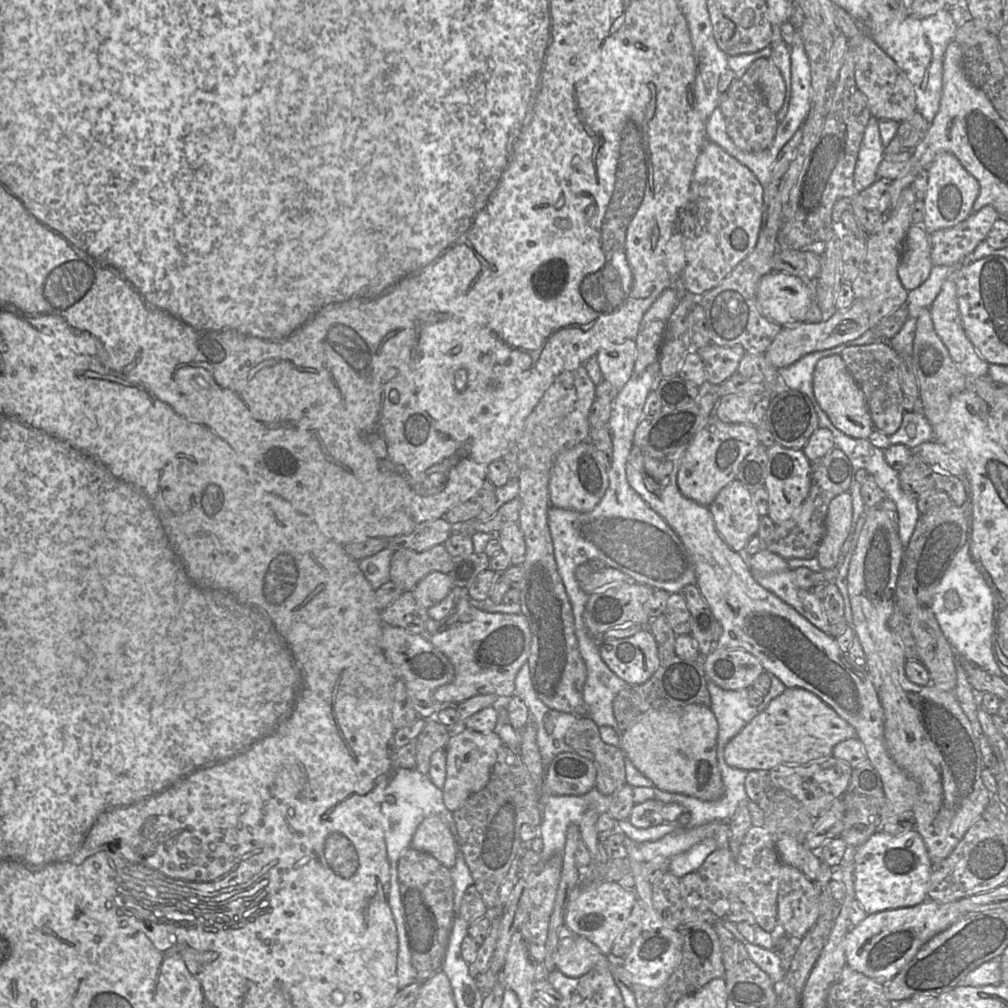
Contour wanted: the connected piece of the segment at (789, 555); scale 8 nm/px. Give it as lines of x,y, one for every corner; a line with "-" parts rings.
837,447
811,462
811,488
807,498
790,519
777,525
772,536
765,541
766,549
785,560
815,558
826,532
829,504
836,496
849,492
854,473
849,458

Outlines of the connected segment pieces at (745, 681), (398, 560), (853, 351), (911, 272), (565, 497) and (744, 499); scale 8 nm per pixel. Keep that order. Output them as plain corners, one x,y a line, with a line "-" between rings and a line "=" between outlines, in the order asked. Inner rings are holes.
715,649
704,658
708,680
724,690
739,690
752,687
754,681
765,672
761,662
743,649
=
436,545
422,552
400,549
394,552
390,563
390,579
403,592
411,591
431,572
449,574
454,558
444,545
=
879,340
866,345
848,346
841,352
840,357
843,359
849,373
865,396
875,430
878,430
887,436
894,434
901,427
903,414
905,412
902,406
904,393
901,389
899,379
900,358
895,350
888,341
=
912,224
906,234
897,273
902,285
910,291
924,283
933,267
928,231
=
588,440
565,450
558,456
550,471
548,489
551,506
578,512
592,510
607,490
608,472
606,455
=
734,480
723,487
708,508
716,530
733,551
742,552
749,540
757,535
761,516
753,502
751,491
741,482

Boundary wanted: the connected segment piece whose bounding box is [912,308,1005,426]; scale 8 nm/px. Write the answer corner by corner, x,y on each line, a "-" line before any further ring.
929,308
920,309
916,317
912,364
919,386
921,412
931,426
937,425
943,419
953,395
967,389
996,389
1005,386
1003,383
994,382
990,377
976,377
965,373
956,365
934,329

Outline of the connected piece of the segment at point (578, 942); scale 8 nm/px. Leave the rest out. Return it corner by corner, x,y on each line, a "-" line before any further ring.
575,934
560,938
554,953
554,965
572,978
581,977
593,969
608,969
611,973
607,955
586,938

